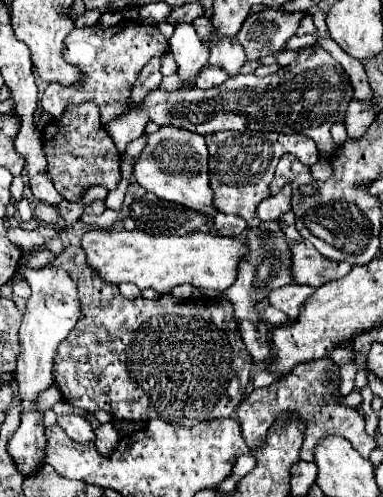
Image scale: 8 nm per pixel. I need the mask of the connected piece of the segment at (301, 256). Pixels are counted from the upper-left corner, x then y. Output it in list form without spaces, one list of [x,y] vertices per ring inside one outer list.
[[[291,241],[293,253],[293,277],[301,285],[319,287],[327,281],[341,279],[351,271],[351,265],[325,259],[309,241]]]

